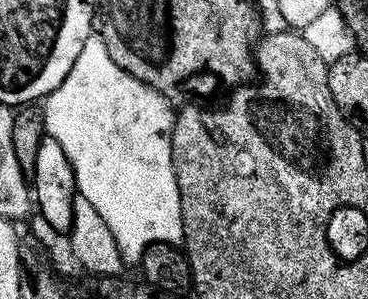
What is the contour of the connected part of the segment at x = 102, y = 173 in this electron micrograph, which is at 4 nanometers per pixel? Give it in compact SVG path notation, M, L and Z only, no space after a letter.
M98 33L90 35L85 41L85 45L81 45L81 53L77 57L77 61L73 61L73 69L69 69L63 84L47 96L42 104L41 114L46 134L52 135L61 144L61 149L65 149L65 157L69 157L71 168L75 174L75 186L78 194L83 195L85 201L89 201L89 205L93 205L93 209L97 209L97 213L101 213L105 225L109 225L109 233L113 233L113 241L117 241L117 249L123 255L124 264L138 264L150 243L170 243L182 240L181 197L179 196L179 186L175 180L175 170L171 160L172 104L167 102L167 98L164 95L157 93L149 85L145 85L137 77L125 73L125 69L117 66L109 57L109 53L105 49L105 41L101 41Z

